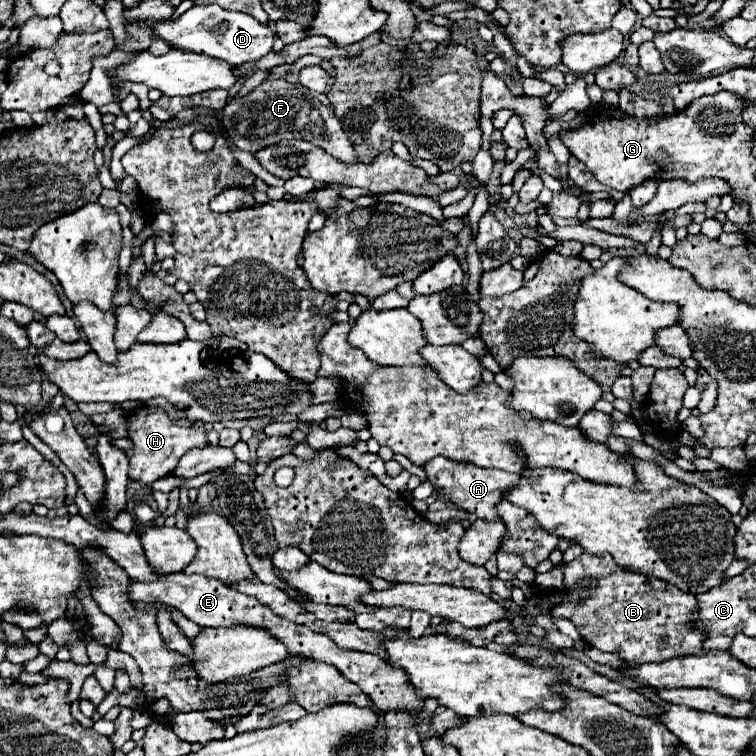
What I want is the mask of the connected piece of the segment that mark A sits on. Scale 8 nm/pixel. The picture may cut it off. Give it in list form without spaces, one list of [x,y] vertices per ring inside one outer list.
[[[442,455],[430,459],[424,465],[424,471],[426,471],[428,479],[432,481],[432,485],[438,487],[440,499],[452,501],[458,507],[476,513],[480,519],[486,519],[486,521],[500,521],[498,503],[500,503],[500,499],[504,499],[506,491],[510,487],[518,485],[518,481],[520,481],[520,475],[512,475],[512,473],[500,471],[500,469],[482,469],[472,463],[456,463]]]

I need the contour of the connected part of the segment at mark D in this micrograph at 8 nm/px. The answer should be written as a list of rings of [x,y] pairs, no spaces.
[[[192,5],[178,19],[170,17],[170,19],[156,21],[152,25],[152,31],[160,39],[170,43],[174,49],[204,53],[204,55],[222,59],[234,67],[250,63],[250,61],[258,61],[268,51],[272,51],[272,43],[274,43],[274,33],[266,25],[258,23],[250,15],[222,9],[220,5]]]

